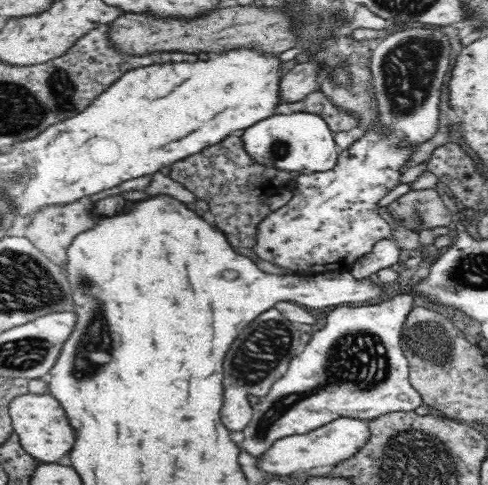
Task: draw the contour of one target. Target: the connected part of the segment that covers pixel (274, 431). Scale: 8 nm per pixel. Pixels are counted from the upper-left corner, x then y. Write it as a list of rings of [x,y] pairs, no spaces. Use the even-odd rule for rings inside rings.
[[[398,292],[394,298],[384,298],[368,306],[340,306],[332,310],[326,326],[318,330],[306,346],[302,346],[296,358],[292,358],[288,372],[274,382],[270,394],[264,398],[252,398],[254,414],[252,422],[242,430],[242,448],[254,458],[260,458],[270,446],[274,446],[274,442],[294,434],[310,434],[312,430],[324,428],[338,418],[372,422],[384,414],[414,412],[418,406],[422,406],[422,394],[410,384],[410,364],[402,348],[402,332],[408,314],[414,310],[414,300],[416,298],[412,292]]]

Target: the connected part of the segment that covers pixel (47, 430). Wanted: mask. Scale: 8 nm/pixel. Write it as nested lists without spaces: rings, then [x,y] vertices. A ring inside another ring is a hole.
[[[28,392],[24,396],[16,396],[10,402],[8,410],[10,410],[14,432],[20,438],[20,446],[32,458],[38,458],[42,464],[58,464],[58,460],[68,456],[70,450],[74,448],[74,442],[76,442],[74,428],[70,426],[66,410],[62,408],[62,404],[52,394]]]

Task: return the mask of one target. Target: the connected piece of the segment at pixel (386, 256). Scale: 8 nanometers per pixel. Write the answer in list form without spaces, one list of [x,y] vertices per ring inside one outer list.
[[[380,240],[380,242],[376,242],[374,250],[368,252],[368,256],[362,256],[350,268],[350,272],[356,280],[364,280],[364,278],[370,278],[372,274],[376,274],[382,268],[394,266],[400,258],[404,258],[404,256],[402,256],[400,246],[394,240]]]

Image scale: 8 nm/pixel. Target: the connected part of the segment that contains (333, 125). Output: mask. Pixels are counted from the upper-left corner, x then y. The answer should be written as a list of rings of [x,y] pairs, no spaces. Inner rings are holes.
[[[320,90],[312,92],[308,98],[300,100],[300,102],[292,102],[292,104],[280,104],[278,112],[284,114],[296,114],[296,112],[308,112],[308,114],[318,114],[320,118],[324,118],[330,126],[330,130],[334,134],[338,132],[348,132],[352,128],[358,126],[358,120],[340,112],[338,106],[334,106],[334,102],[330,102]]]

